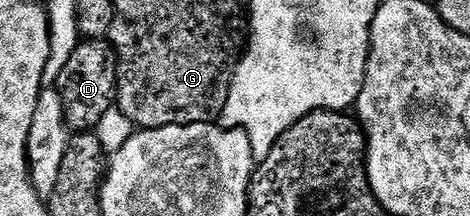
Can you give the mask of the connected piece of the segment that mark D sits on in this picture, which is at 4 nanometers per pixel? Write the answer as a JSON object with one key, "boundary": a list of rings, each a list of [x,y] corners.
{"boundary":[[[81,40],[77,49],[62,68],[55,88],[59,90],[62,107],[65,109],[65,123],[72,133],[91,133],[112,106],[116,105],[115,83],[118,81],[116,49],[112,42]]]}

